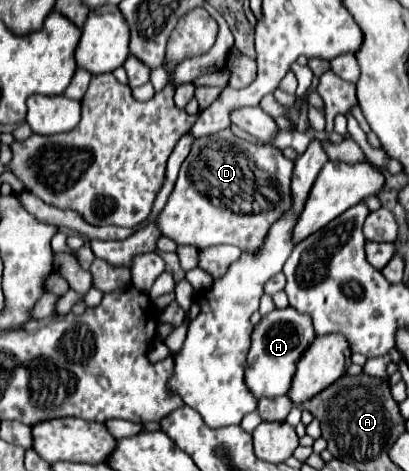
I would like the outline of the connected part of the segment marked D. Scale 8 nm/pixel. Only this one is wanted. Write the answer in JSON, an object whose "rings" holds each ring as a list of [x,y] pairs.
{"rings":[[[223,129],[209,137],[199,137],[191,145],[191,153],[181,165],[179,179],[165,209],[157,219],[157,229],[163,237],[173,239],[179,245],[193,245],[197,249],[211,245],[237,245],[241,251],[255,251],[263,243],[271,223],[291,207],[291,173],[293,161],[285,159],[281,149],[263,143],[249,143]]]}

